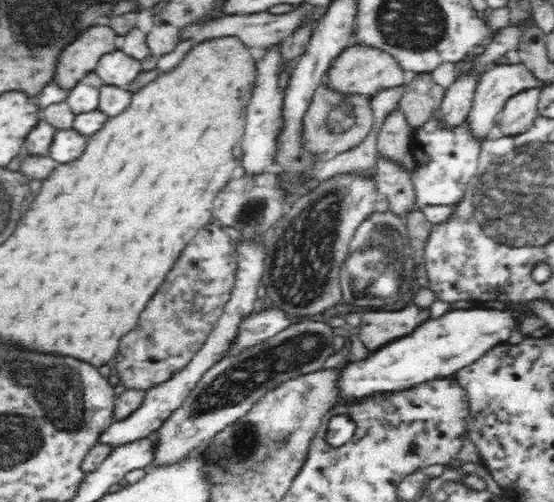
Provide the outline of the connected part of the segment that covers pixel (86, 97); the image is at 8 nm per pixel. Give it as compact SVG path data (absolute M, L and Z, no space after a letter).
M94 71L89 73L69 90L66 103L70 110L77 115L98 109L99 92L104 85Z

